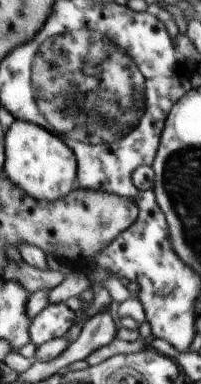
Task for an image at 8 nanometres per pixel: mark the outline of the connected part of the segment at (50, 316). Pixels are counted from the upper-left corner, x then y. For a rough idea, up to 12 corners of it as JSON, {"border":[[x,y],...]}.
{"border":[[65,302],[48,303],[31,320],[39,347],[63,337],[78,316]]}

